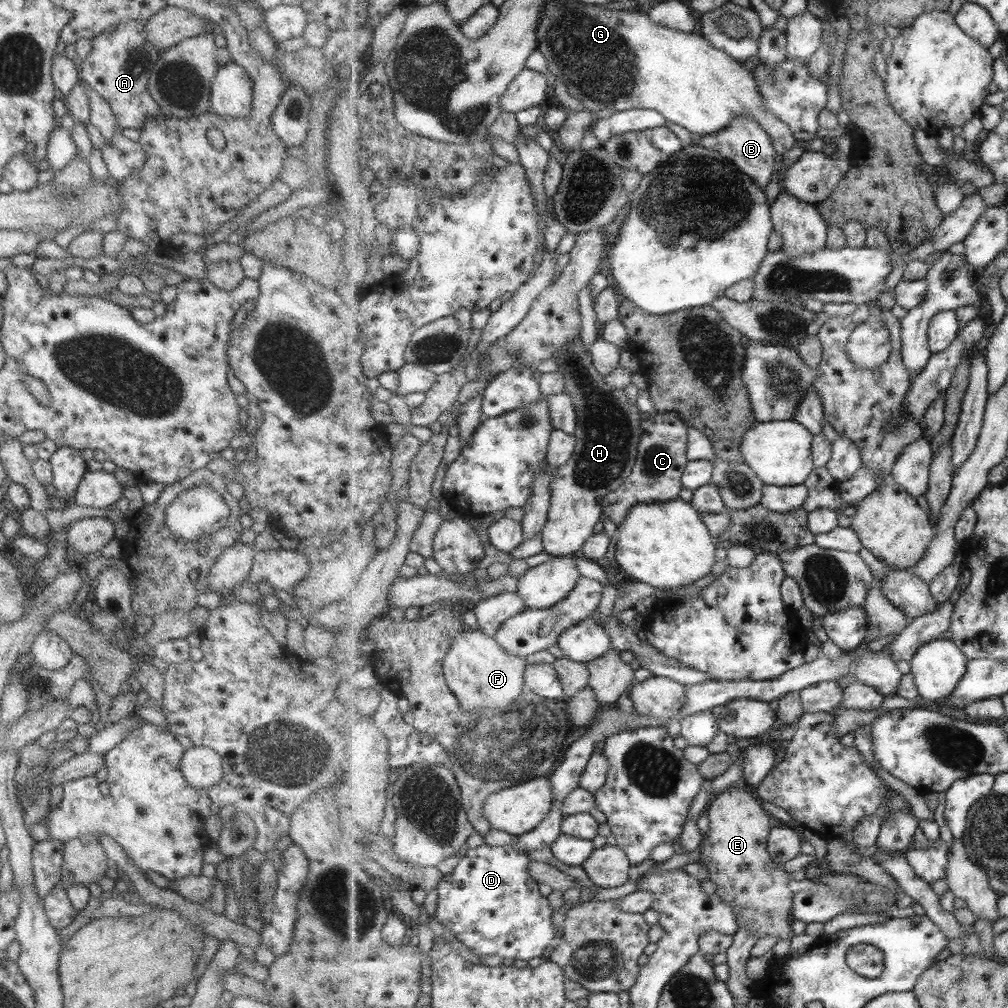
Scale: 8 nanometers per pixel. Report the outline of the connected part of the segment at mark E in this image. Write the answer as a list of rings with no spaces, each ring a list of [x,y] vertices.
[[[744,783],[729,787],[709,806],[709,830],[700,847],[699,863],[709,869],[709,880],[716,884],[715,892],[734,908],[739,929],[749,927],[758,938],[769,935],[790,939],[793,936],[791,923],[795,893],[789,888],[791,874],[783,870],[783,863],[773,860],[768,850],[771,814]]]

